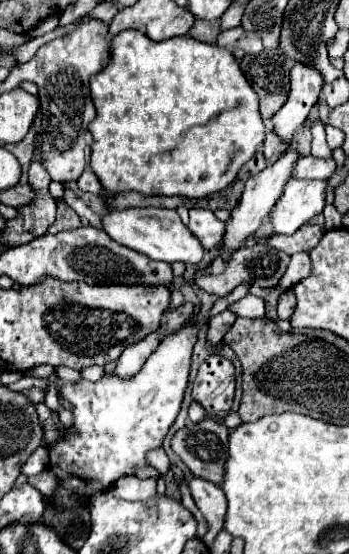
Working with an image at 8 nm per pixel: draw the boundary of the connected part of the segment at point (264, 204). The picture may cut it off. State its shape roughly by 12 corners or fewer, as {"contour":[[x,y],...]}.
{"contour":[[285,151],[245,183],[227,221],[221,257],[229,259],[273,211],[293,163]]}

